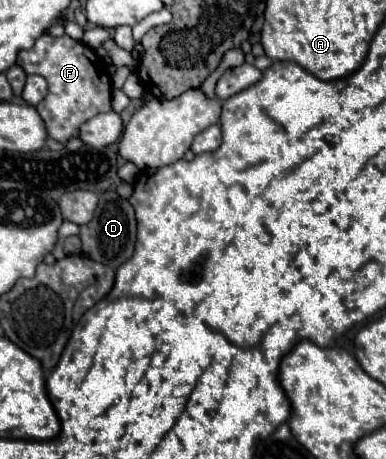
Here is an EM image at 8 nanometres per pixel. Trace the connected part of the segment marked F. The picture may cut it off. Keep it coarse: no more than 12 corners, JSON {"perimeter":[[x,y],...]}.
{"perimeter":[[43,34],[19,52],[49,82],[37,104],[67,140],[111,110],[111,74],[93,48]]}

